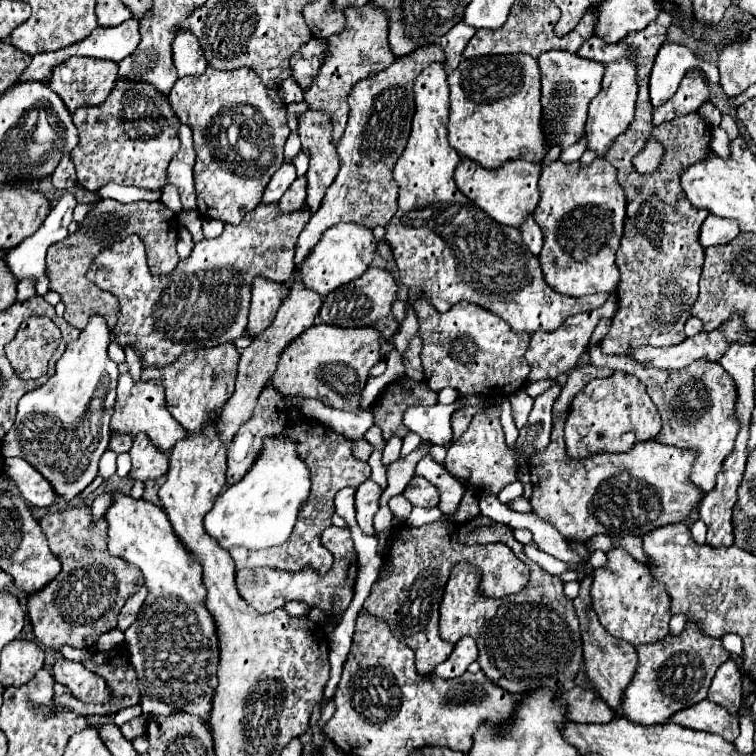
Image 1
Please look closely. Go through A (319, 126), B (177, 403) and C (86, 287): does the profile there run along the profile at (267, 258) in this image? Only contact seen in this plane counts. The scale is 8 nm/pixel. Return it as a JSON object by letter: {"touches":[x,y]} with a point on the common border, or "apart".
{"A":{"touches":[308,208]},"B":{"touches":[186,352]},"C":{"touches":[112,292]}}

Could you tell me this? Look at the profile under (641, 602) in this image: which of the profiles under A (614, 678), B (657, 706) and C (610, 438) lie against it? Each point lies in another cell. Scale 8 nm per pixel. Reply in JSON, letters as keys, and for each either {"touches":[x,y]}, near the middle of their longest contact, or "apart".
{"A":{"touches":[599,619]},"B":{"touches":[653,642]},"C":"apart"}

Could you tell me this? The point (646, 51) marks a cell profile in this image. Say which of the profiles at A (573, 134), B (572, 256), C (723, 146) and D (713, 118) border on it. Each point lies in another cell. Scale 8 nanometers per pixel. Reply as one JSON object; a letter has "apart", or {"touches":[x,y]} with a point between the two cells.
{"A":{"touches":[590,59]},"B":{"touches":[623,219]},"C":{"touches":[710,140]},"D":{"touches":[705,119]}}

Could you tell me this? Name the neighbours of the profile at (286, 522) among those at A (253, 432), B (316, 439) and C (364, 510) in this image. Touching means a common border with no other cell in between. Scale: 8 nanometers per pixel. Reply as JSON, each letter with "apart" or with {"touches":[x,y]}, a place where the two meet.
{"A":{"touches":[255,459]},"B":{"touches":[297,511]},"C":"apart"}

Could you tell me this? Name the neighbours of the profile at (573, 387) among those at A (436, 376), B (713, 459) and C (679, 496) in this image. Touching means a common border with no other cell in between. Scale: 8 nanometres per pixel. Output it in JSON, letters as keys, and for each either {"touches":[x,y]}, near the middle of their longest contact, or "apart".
{"A":"apart","B":{"touches":[601,367]},"C":{"touches":[560,413]}}

